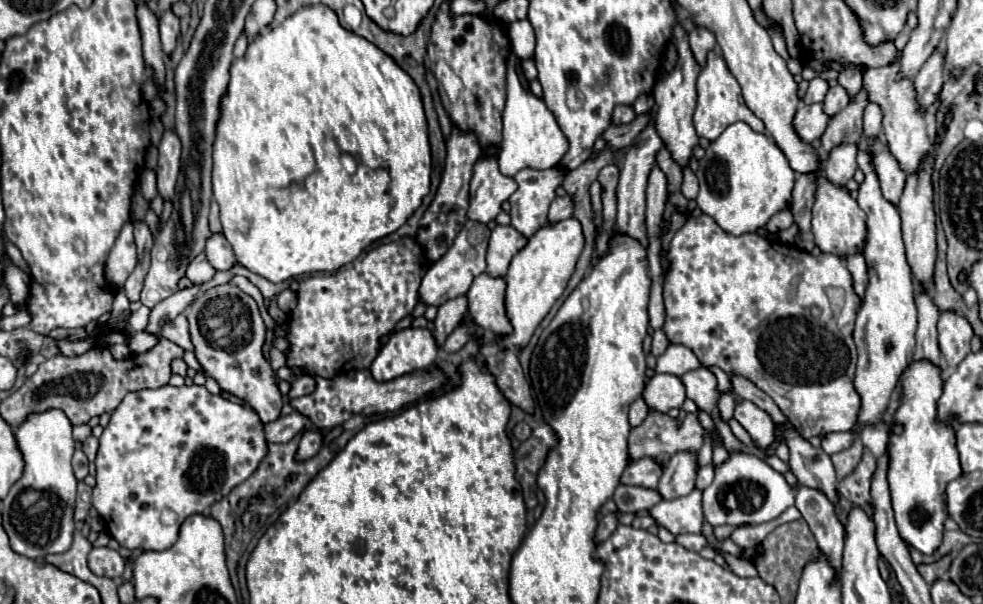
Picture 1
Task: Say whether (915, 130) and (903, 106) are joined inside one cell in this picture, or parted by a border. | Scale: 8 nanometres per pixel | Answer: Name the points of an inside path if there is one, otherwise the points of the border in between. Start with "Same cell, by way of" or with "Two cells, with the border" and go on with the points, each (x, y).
Same cell, by way of (907, 119)

